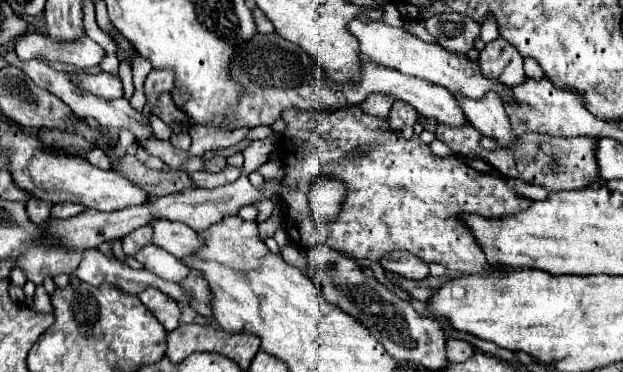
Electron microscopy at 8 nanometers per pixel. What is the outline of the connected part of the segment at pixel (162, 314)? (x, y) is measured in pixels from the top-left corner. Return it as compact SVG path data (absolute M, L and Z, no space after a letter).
M147 288L147 292L139 294L139 300L163 324L163 328L167 332L171 332L171 330L175 330L179 326L181 306L175 304L175 300L171 300L169 296L163 296L157 288Z

